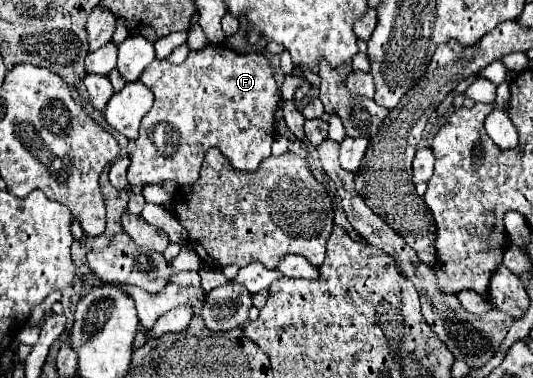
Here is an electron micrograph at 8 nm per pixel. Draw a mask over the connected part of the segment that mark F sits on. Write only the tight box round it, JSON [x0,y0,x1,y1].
[128,44,278,184]

